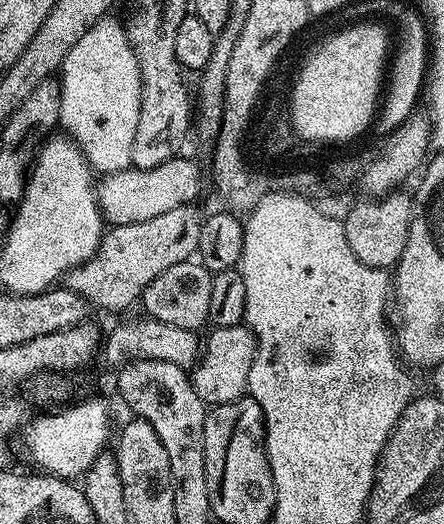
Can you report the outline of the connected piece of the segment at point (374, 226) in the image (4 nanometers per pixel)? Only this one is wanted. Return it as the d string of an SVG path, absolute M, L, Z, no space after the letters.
M394 190L376 198L364 198L365 200L359 201L346 216L343 216L345 233L347 234L347 246L351 246L355 258L359 258L359 262L363 262L372 268L389 270L400 260L403 254L403 246L407 246L409 227L413 217L413 201L408 195L404 196L403 193L404 191Z

